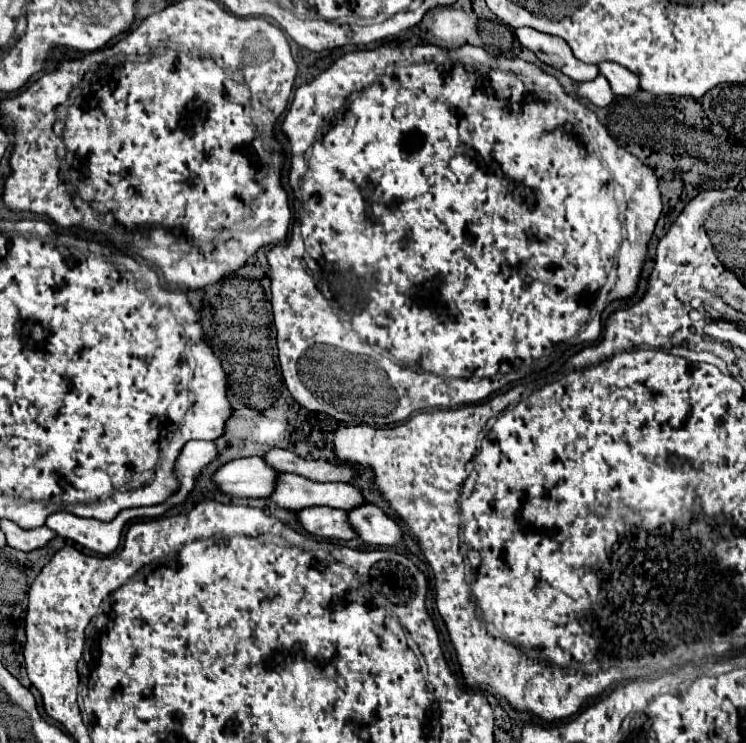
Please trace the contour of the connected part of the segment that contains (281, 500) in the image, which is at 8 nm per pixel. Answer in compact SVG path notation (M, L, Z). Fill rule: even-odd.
M279 473L275 479L273 493L267 497L281 509L299 511L303 507L327 505L349 511L355 505L363 505L361 493L349 483L313 483L305 477Z

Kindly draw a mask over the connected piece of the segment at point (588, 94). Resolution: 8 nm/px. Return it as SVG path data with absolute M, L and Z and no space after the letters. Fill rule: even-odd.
M597 75L593 81L581 81L577 83L575 95L581 99L591 101L597 107L607 107L613 101L613 93L609 87L609 81L603 75Z

